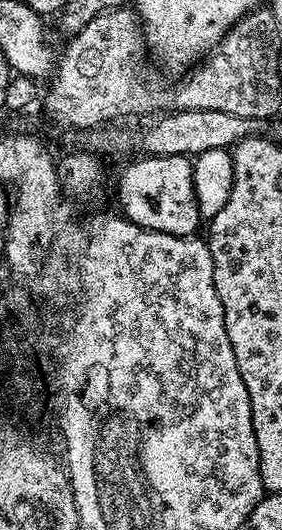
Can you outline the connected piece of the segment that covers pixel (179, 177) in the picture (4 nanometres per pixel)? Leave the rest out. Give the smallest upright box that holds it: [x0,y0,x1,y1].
[119,155,201,235]

